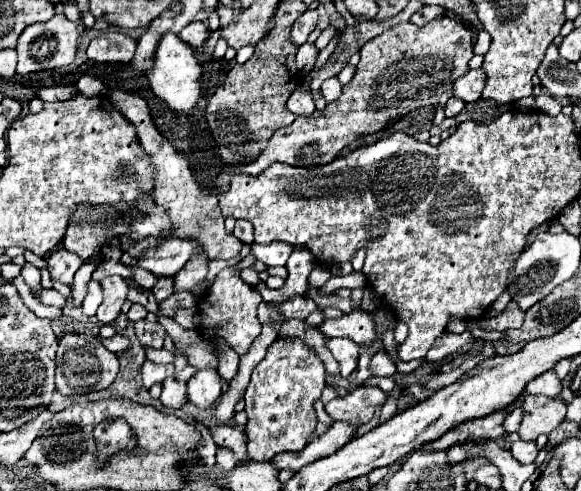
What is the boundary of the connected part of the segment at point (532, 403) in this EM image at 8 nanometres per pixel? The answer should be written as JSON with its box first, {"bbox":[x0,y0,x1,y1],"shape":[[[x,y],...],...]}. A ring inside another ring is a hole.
{"bbox":[519,396,565,440],"shape":[[[525,396],[521,410],[523,420],[519,424],[521,440],[535,440],[539,434],[549,434],[555,430],[565,418],[565,402],[561,398],[545,398],[545,396]]]}

